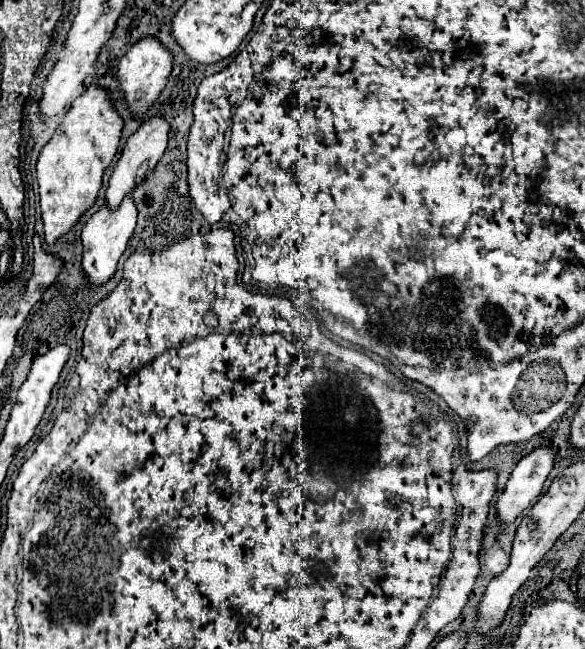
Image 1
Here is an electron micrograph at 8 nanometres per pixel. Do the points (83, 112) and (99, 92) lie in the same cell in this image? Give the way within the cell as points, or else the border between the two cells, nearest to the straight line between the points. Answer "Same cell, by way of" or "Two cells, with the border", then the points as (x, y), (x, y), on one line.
Same cell, by way of (95, 104)

